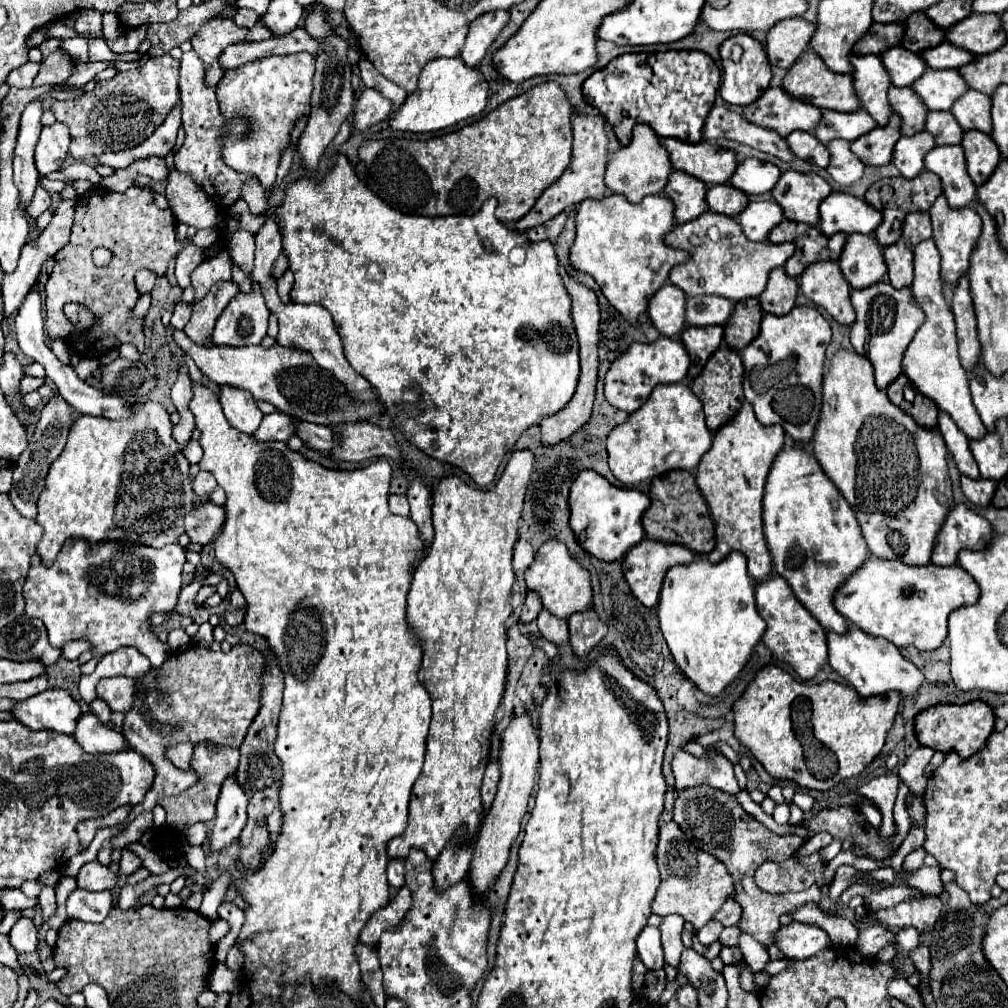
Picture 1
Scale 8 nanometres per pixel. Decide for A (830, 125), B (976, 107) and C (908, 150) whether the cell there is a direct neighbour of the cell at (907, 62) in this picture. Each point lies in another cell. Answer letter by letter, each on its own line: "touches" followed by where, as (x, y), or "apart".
A: apart
B: apart
C: apart

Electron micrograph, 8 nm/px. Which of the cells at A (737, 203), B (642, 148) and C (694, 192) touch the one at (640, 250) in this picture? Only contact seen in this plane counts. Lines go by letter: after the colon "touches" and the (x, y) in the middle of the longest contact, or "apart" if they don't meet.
A: apart
B: touches (637, 202)
C: touches (673, 205)

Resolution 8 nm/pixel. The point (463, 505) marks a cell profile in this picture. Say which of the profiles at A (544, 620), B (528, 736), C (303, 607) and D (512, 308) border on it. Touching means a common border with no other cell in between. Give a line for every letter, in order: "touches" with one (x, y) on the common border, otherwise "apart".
A: apart
B: touches (480, 825)
C: touches (430, 700)
D: touches (507, 456)

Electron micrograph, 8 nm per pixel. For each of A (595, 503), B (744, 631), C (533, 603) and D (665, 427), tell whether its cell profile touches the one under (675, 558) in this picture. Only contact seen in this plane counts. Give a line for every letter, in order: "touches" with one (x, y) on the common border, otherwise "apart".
A: touches (632, 547)
B: touches (666, 574)
C: apart
D: apart

